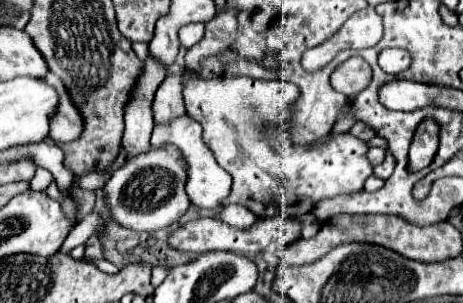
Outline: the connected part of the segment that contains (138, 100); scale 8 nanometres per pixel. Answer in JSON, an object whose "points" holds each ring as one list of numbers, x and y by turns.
{"points":[[157,58,143,60,143,74,137,78,137,86,133,86,133,94,129,94,129,102,125,104,125,134,123,148,127,152,125,158,133,158,151,150,149,138,153,130,153,96,159,84,167,76,167,64,157,62]]}

